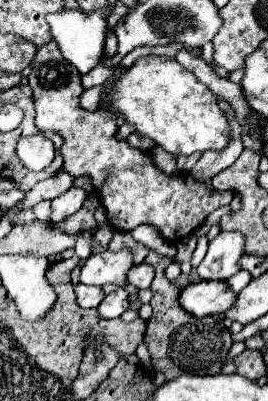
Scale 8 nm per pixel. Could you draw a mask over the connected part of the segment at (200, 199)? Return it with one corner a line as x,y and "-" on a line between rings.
54,41
38,49
28,79
34,91
36,127
40,131
56,131
64,137
64,145
60,147
64,169
74,177
92,177
92,185
100,195
112,227
120,231
132,231
134,227
148,223
154,225
170,243
178,243
184,237
192,235
212,211
232,201
232,191
210,191
206,183
194,179
190,173
166,175
156,169
148,151
140,151
130,147
126,141
118,141
118,125
110,109
82,109
80,95
84,93
84,87
80,81
80,73
64,59
60,47
54,45

